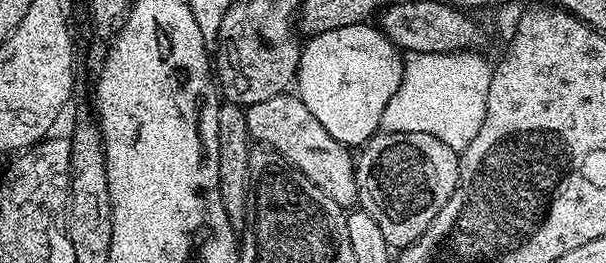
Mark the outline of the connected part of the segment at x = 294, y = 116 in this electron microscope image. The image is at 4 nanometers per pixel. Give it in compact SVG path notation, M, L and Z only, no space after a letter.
M285 92L274 96L274 100L262 100L262 104L247 107L246 113L249 135L255 141L257 138L261 147L282 155L295 170L301 170L339 206L348 208L357 201L353 151L334 140L334 136L330 136L330 132L326 132L326 128L322 128L322 124L318 124L314 116L310 116L306 104L302 104L299 96Z

